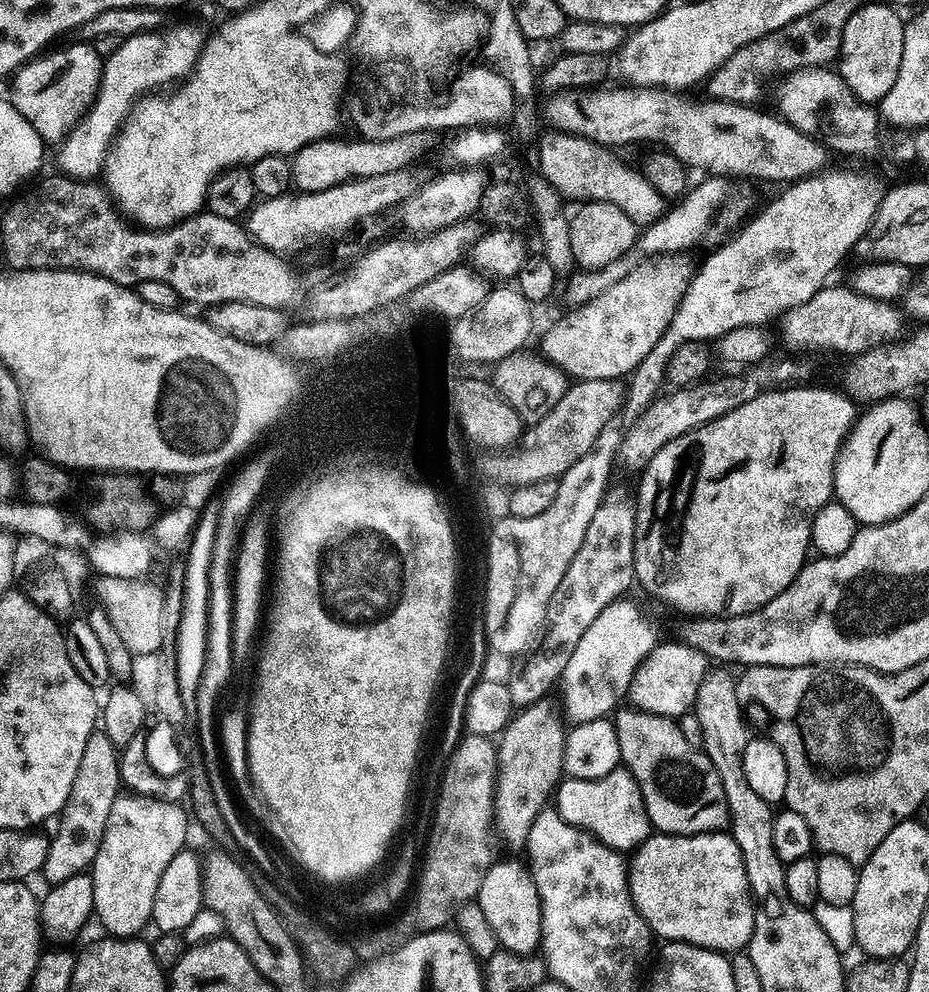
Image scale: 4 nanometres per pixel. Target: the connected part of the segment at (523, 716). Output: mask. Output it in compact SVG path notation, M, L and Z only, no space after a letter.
M548 698L521 707L508 721L498 740L496 811L499 823L512 844L527 845L534 818L549 803L564 771L566 720Z

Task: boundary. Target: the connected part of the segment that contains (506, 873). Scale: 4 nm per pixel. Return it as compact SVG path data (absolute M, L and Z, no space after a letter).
M497 859L488 868L486 878L482 878L482 890L478 897L482 914L486 914L486 922L496 935L501 949L521 954L532 954L540 946L540 898L538 886L534 882L527 863L516 860Z

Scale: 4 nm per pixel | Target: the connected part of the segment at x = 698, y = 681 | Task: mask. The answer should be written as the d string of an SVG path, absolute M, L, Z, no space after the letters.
M683 642L677 644L657 643L655 650L636 668L627 699L631 707L659 716L682 717L691 713L700 697L700 688L710 673L710 660L702 650Z

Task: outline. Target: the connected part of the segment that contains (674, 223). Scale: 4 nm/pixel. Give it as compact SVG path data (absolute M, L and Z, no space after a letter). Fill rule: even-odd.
M708 176L704 182L698 186L693 185L689 192L683 197L682 202L675 203L669 207L659 219L654 223L647 225L637 237L639 251L646 258L656 258L667 256L670 252L680 252L692 247L698 243L700 234L699 228L704 228L708 224L710 215L723 208L720 214L720 222L728 226L738 218L740 212L741 200L738 199L740 194L735 184L729 177ZM696 186L696 187L695 187ZM684 203L684 204L682 204Z

